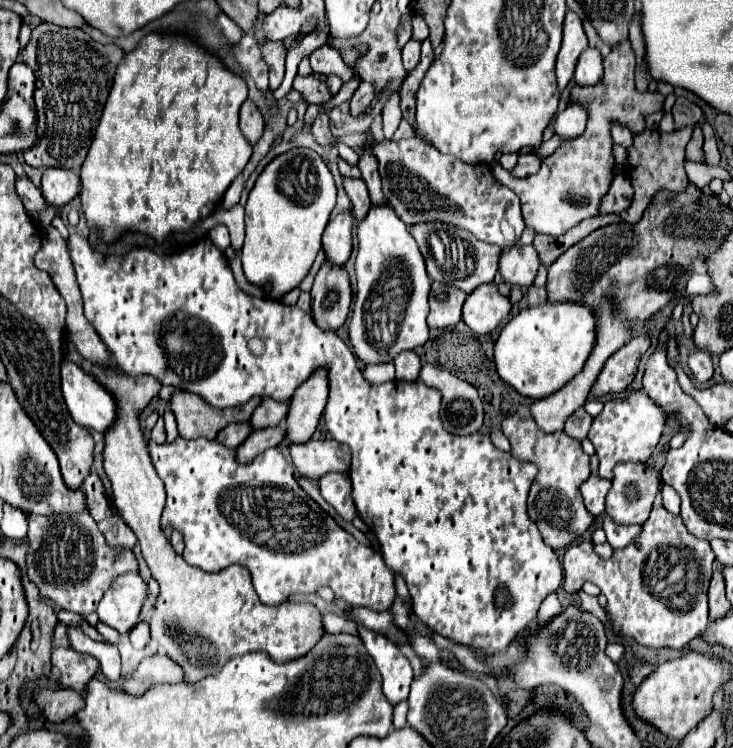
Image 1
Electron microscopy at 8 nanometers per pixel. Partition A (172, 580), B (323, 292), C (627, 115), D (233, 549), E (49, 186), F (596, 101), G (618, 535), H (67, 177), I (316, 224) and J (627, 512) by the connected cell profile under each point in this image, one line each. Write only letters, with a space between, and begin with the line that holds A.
A
B
C F
D
E H
G
I
J

